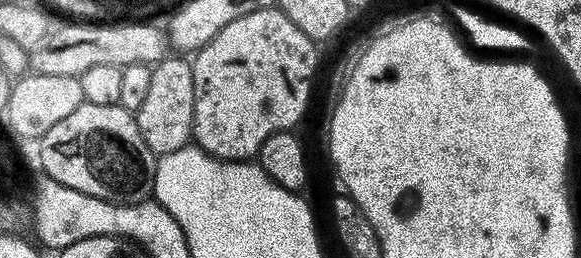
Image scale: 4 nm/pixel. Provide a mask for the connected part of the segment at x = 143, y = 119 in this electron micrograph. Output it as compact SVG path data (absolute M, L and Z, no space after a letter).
M171 54L152 67L149 95L135 113L135 121L141 130L141 138L145 138L145 146L149 146L156 158L173 154L192 143L195 131L195 87L190 59L182 60Z

